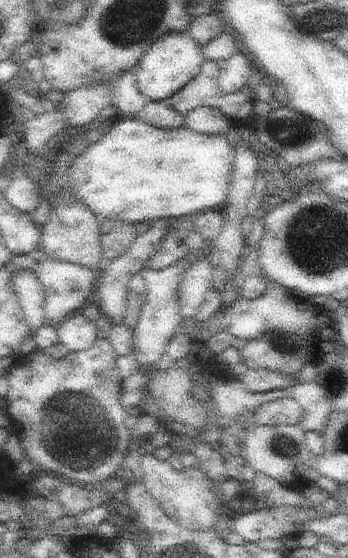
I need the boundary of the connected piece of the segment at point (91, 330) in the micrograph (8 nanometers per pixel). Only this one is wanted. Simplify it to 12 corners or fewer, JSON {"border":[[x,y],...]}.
{"border":[[82,311],[57,331],[70,352],[88,350],[98,339],[95,321]]}

